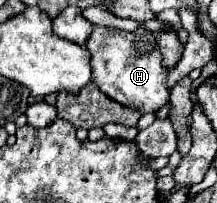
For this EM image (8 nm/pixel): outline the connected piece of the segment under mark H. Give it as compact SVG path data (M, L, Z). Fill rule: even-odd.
M93 24L93 32L85 46L91 52L93 82L105 96L141 114L157 112L167 104L169 100L167 70L161 64L159 44L151 30L139 26L137 30L127 32L119 28Z

